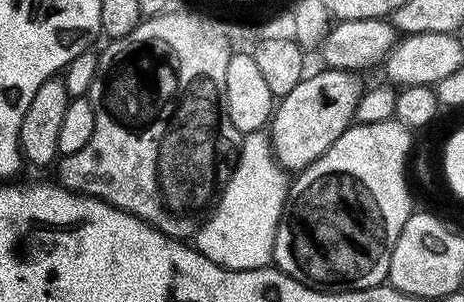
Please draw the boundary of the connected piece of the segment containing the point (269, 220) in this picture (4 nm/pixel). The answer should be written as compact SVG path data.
M267 134L247 136L239 148L239 155L240 160L237 163L235 160L219 192L216 212L203 220L194 243L205 257L228 271L253 271L273 262L274 237L290 183L287 178L284 180L286 171L277 163Z

